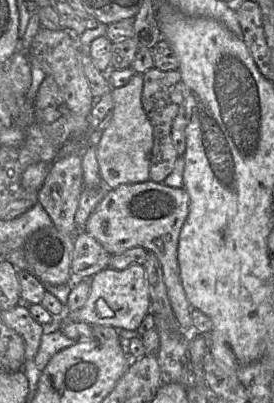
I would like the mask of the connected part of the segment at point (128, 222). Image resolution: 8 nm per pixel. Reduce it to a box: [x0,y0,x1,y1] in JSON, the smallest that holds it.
[80,180,197,343]

